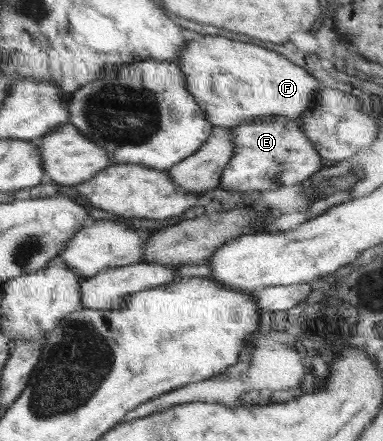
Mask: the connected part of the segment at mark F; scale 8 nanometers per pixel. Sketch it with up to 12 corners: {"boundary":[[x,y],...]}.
{"boundary":[[216,32],[176,61],[213,126],[315,107],[319,80]]}

